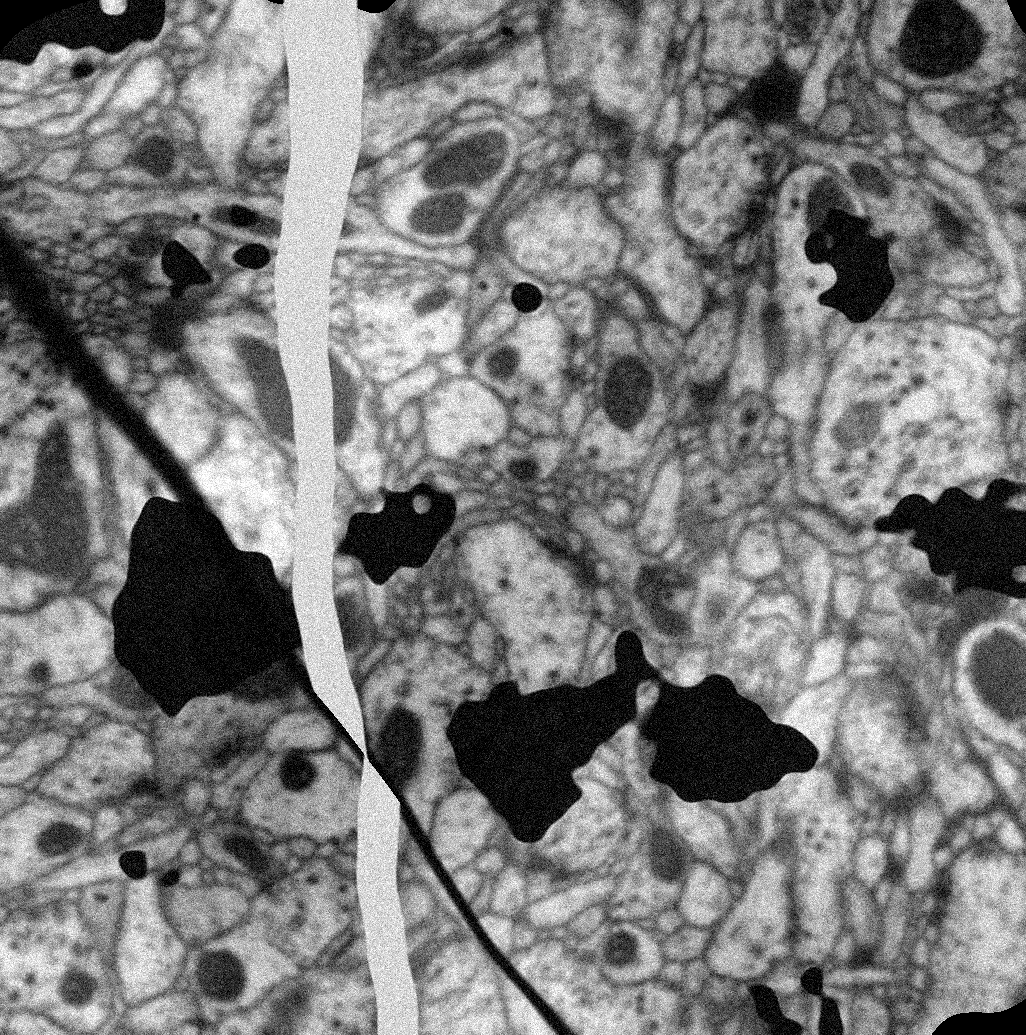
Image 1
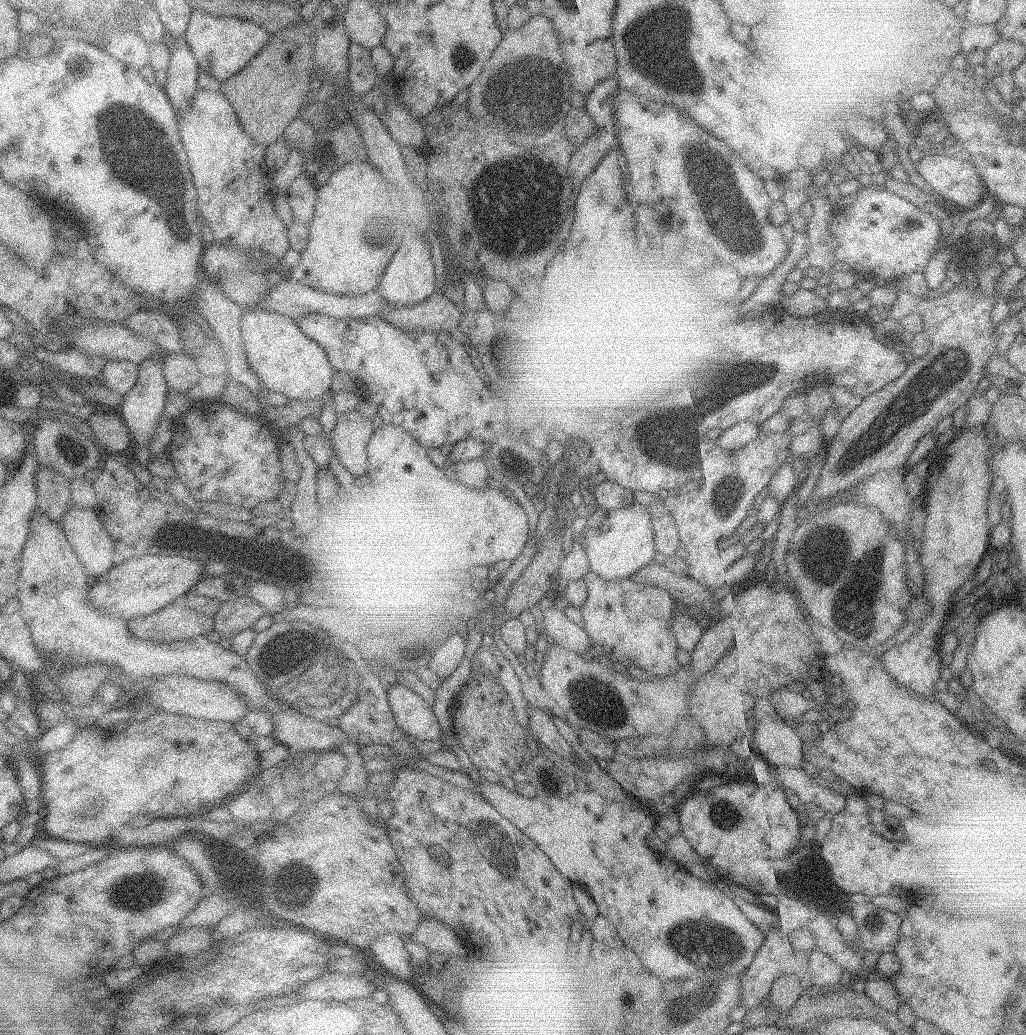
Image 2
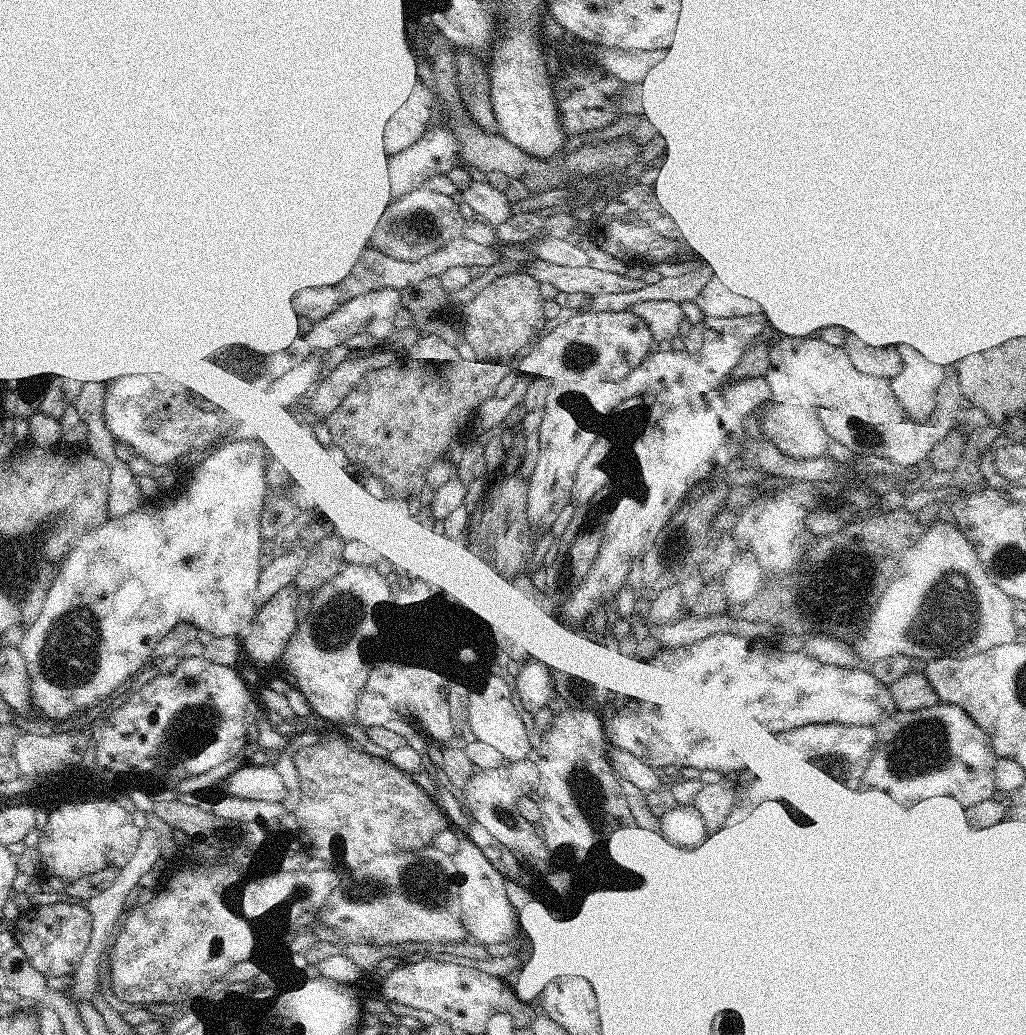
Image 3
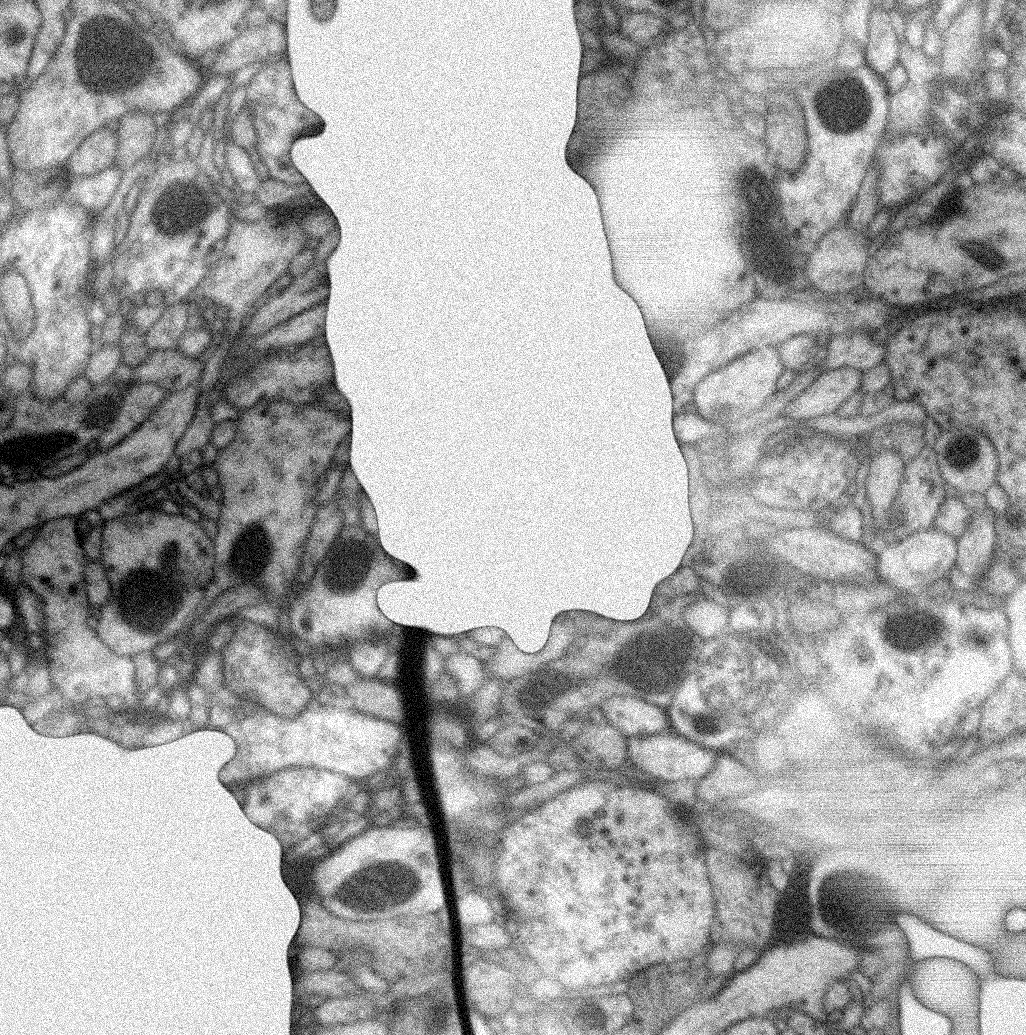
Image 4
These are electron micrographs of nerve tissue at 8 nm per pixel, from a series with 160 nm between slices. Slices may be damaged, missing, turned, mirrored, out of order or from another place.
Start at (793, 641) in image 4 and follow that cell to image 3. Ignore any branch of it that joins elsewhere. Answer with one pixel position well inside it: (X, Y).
(484, 200)

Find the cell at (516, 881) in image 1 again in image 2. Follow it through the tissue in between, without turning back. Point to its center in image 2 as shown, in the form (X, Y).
(184, 370)

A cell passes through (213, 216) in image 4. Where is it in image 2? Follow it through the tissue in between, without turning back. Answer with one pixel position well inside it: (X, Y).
(889, 236)

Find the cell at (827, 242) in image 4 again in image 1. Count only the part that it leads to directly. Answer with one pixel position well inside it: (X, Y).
(413, 904)

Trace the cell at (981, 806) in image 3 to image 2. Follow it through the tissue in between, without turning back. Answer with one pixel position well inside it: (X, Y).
(743, 1)

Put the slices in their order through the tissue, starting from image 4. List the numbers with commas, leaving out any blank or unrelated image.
4, 1, 2, 3

